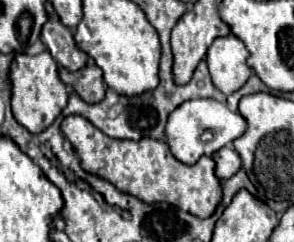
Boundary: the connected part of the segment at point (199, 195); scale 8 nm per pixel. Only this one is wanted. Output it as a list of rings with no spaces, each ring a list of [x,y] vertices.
[[[66,116],[62,120],[62,132],[72,142],[76,154],[80,156],[82,168],[94,176],[100,176],[114,184],[118,190],[132,194],[148,204],[152,202],[168,202],[178,206],[198,218],[208,218],[214,214],[216,206],[222,200],[220,180],[214,174],[214,160],[210,156],[202,156],[194,166],[186,166],[176,160],[166,142],[154,138],[134,140],[116,140],[100,132],[92,122],[84,116]]]

